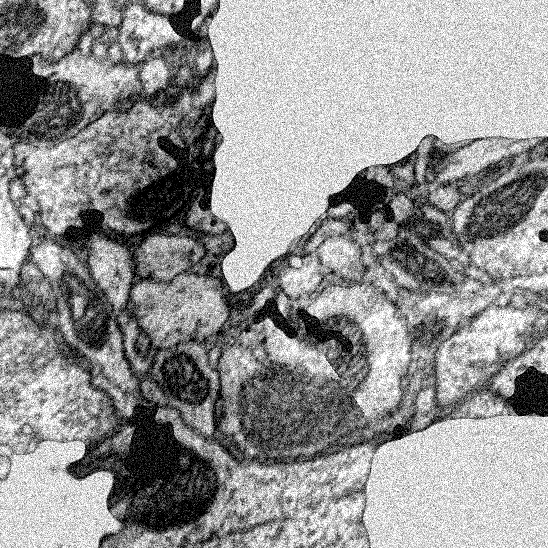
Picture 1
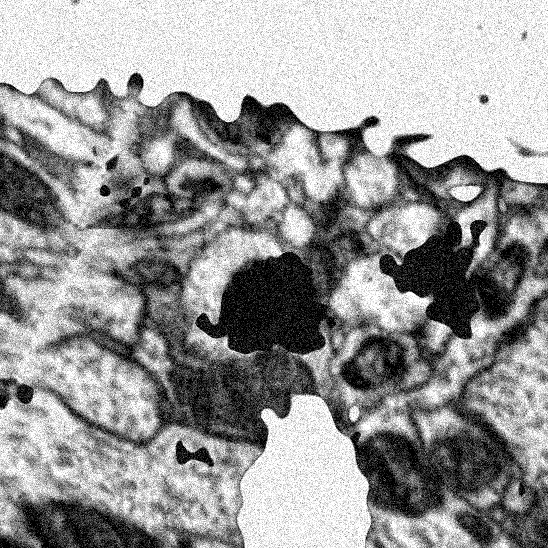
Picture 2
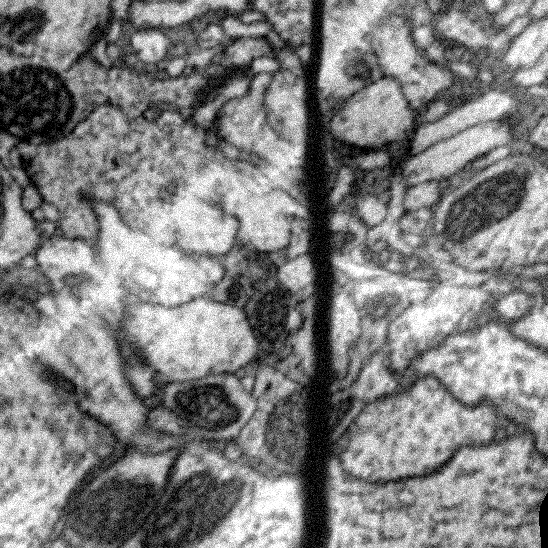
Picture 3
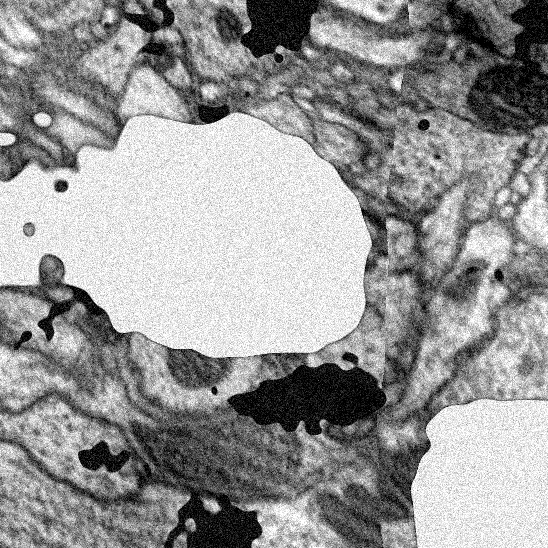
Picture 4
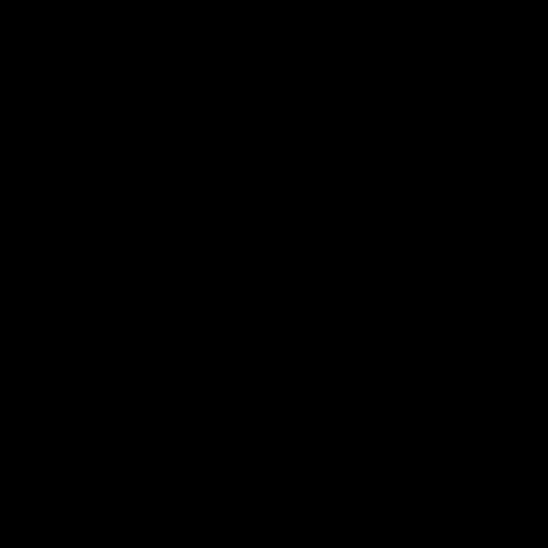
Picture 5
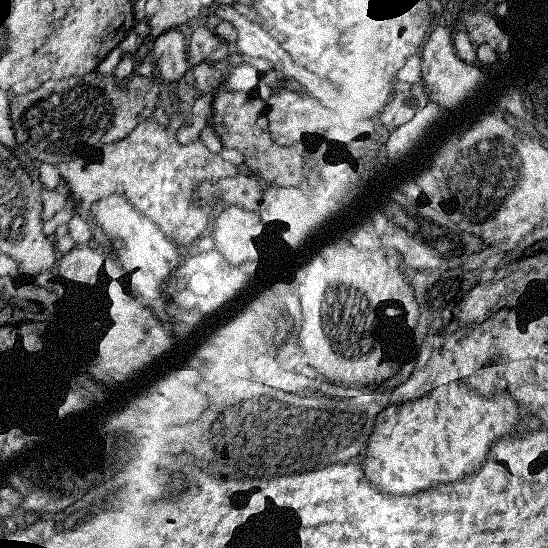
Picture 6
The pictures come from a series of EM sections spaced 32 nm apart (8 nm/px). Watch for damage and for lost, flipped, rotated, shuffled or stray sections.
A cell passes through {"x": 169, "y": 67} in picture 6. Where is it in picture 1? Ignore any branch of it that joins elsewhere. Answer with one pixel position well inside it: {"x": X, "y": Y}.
{"x": 155, "y": 74}

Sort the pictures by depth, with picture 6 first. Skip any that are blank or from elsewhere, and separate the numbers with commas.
6, 4, 3, 2, 1

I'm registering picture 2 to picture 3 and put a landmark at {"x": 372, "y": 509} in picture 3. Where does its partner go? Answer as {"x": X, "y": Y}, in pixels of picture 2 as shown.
{"x": 127, "y": 469}

